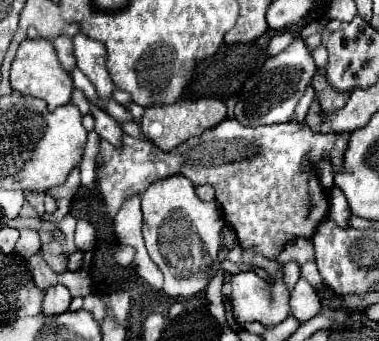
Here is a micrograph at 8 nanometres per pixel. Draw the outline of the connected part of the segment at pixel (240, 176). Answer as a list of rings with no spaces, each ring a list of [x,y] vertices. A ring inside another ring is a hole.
[[[234,118],[222,120],[216,128],[186,140],[170,152],[162,152],[144,134],[140,138],[124,134],[120,148],[100,140],[100,152],[96,156],[96,190],[106,202],[108,218],[114,218],[130,196],[140,196],[156,180],[182,174],[196,186],[212,184],[226,224],[238,234],[240,248],[250,248],[272,260],[286,242],[310,238],[316,226],[328,216],[328,196],[322,190],[316,162],[322,156],[330,156],[334,172],[340,170],[348,140],[348,132],[314,134],[306,124],[298,122],[250,128],[238,124]],[[308,152],[310,164],[300,168]]]

